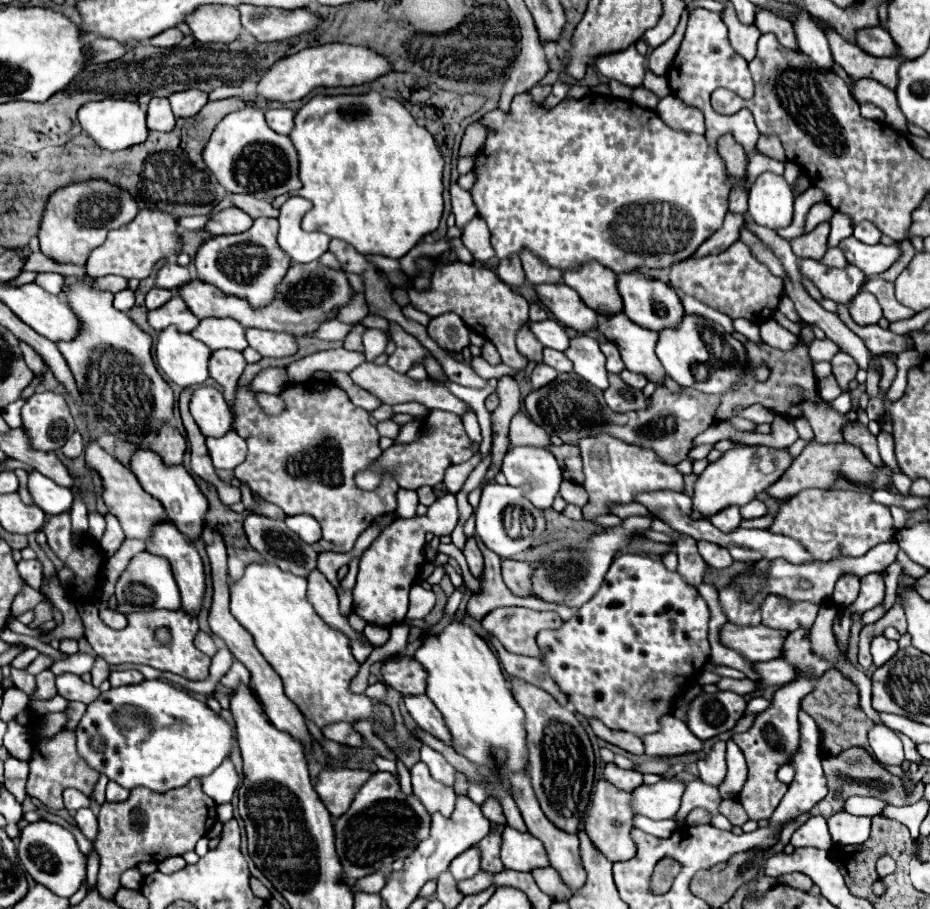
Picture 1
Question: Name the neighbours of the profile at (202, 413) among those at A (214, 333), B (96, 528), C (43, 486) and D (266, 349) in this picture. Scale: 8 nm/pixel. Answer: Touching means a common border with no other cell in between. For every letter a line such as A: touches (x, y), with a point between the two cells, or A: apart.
A: apart
B: apart
C: apart
D: apart

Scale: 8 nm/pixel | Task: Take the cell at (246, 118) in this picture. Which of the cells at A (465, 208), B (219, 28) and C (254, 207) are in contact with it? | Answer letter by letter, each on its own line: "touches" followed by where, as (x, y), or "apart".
A: apart
B: apart
C: touches (249, 195)

